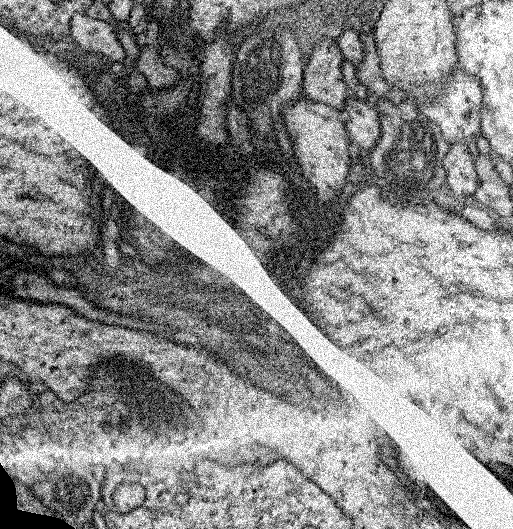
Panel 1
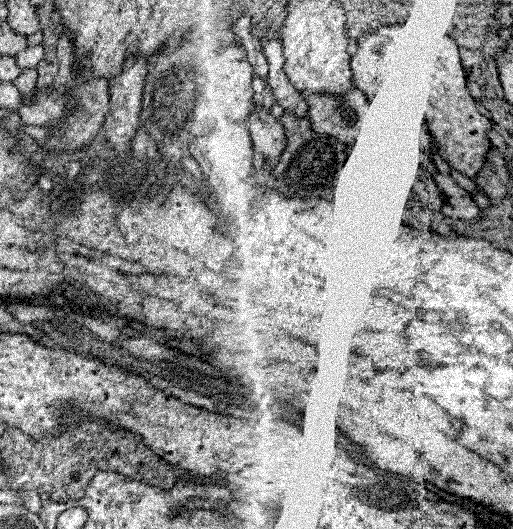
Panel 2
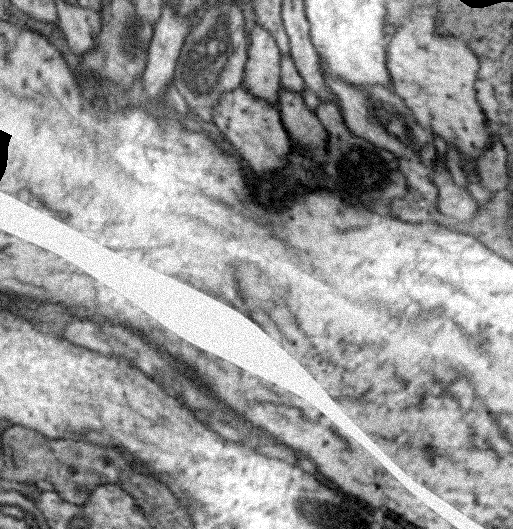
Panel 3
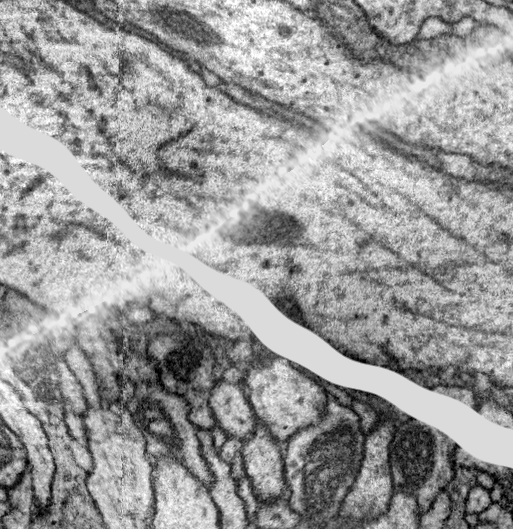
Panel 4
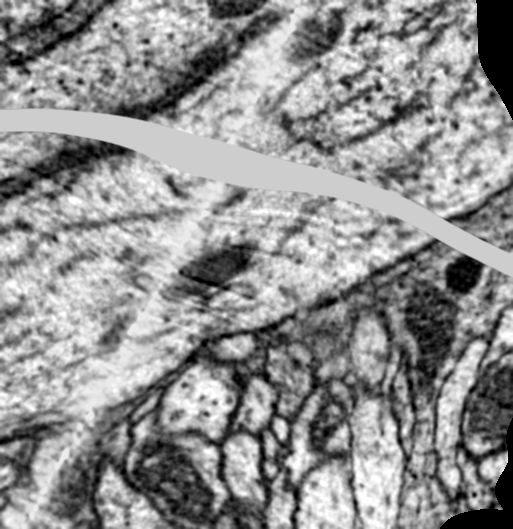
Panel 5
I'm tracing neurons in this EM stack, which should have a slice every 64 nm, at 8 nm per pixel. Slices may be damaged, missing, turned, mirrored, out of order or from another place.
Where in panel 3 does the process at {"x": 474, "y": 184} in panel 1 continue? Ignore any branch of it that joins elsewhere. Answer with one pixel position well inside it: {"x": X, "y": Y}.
{"x": 418, "y": 173}

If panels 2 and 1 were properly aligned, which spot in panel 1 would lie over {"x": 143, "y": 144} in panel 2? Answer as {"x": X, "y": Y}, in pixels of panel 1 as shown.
{"x": 232, "y": 97}

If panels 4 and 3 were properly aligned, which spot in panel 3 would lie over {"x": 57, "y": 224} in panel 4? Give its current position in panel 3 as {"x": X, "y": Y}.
{"x": 450, "y": 314}

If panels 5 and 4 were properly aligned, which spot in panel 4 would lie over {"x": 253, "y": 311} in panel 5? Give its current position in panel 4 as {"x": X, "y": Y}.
{"x": 218, "y": 316}

